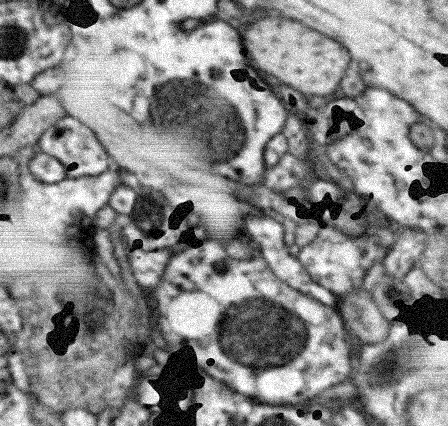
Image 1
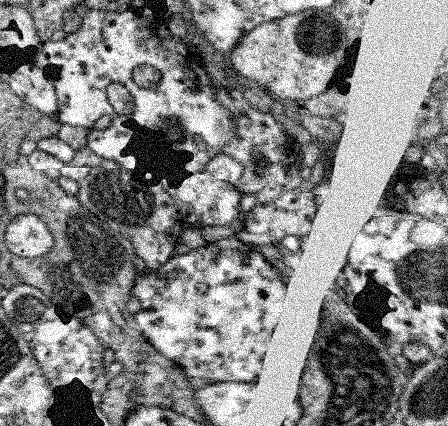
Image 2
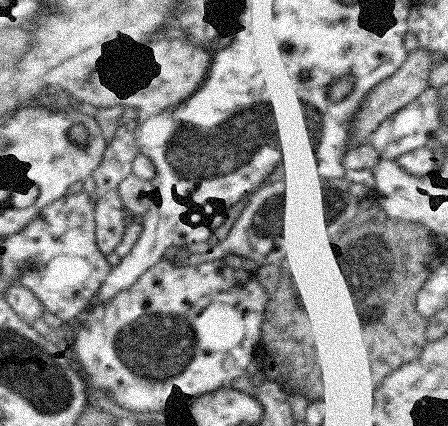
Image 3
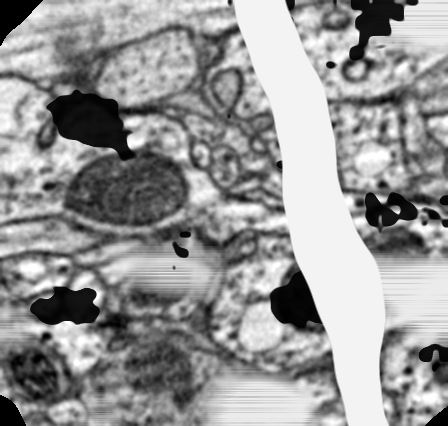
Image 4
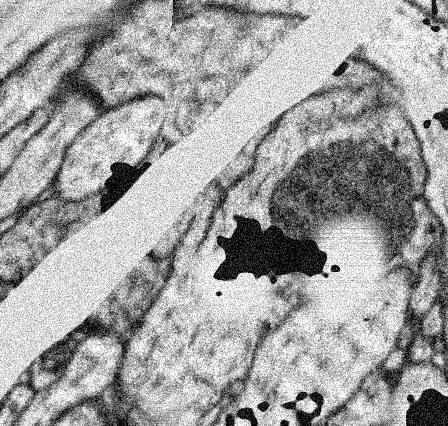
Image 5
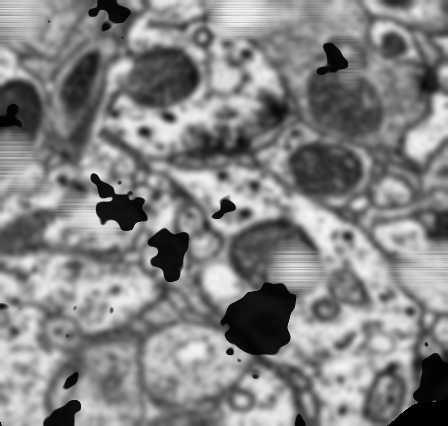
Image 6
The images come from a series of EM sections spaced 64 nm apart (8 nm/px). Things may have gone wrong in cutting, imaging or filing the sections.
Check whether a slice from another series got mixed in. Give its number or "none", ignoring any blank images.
5

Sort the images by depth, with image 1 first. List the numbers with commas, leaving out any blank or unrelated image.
1, 4, 3, 6, 2

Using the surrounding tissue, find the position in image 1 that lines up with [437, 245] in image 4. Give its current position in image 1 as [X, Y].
[314, 357]

